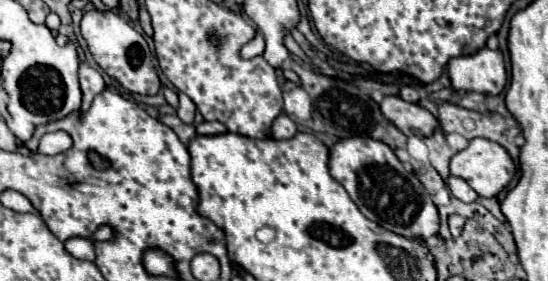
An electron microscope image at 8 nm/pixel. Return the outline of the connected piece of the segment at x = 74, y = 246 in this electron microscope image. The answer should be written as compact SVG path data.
M72 237L64 243L66 251L76 257L76 259L86 259L86 261L94 261L94 239L92 237Z

